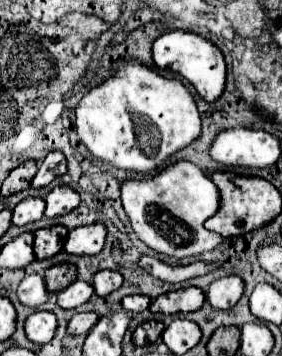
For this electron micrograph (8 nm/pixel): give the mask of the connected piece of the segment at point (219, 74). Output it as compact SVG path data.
M187 31L163 33L153 43L153 61L155 61L157 69L167 67L167 69L173 69L175 73L179 73L181 77L185 77L207 103L219 99L223 89L225 89L225 59L223 59L223 53L211 41L207 41L207 39L203 39L195 33L187 33Z

